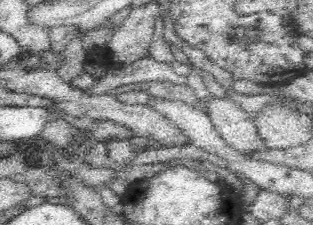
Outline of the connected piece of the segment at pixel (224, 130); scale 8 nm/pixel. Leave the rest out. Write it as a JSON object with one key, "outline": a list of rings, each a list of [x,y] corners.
{"outline":[[[225,96],[209,98],[207,111],[225,145],[244,154],[265,153],[273,148],[259,136],[253,118]]]}

